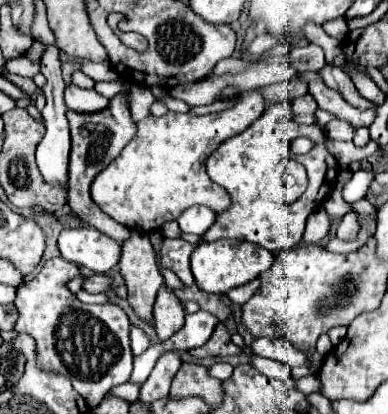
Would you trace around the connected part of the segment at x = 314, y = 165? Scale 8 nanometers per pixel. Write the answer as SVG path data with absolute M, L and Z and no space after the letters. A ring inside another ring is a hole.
M277 101L271 103L265 113L243 133L227 139L209 159L207 159L207 173L211 181L217 185L225 187L227 193L231 195L231 207L225 213L219 213L213 227L203 235L203 241L217 241L217 239L237 239L237 241L249 241L255 245L261 245L273 253L277 251L287 251L301 243L303 231L305 231L305 221L307 217L321 207L321 203L331 195L335 189L335 179L339 173L339 163L337 159L327 151L325 147L325 131L319 125L299 125L293 119L291 113L291 101ZM295 137L307 137L315 143L315 147L301 157L295 157L307 171L309 185L305 193L293 203L293 205L275 205L271 199L261 195L255 189L255 163L271 163L279 161L285 155L291 153L291 141ZM263 201L269 207L263 207Z

